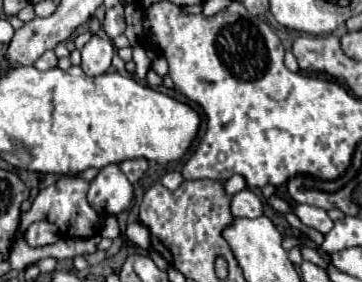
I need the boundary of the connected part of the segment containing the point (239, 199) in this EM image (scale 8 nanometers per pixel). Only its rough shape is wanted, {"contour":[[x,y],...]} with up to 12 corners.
{"contour":[[250,189],[232,199],[234,217],[260,217],[260,197]]}

